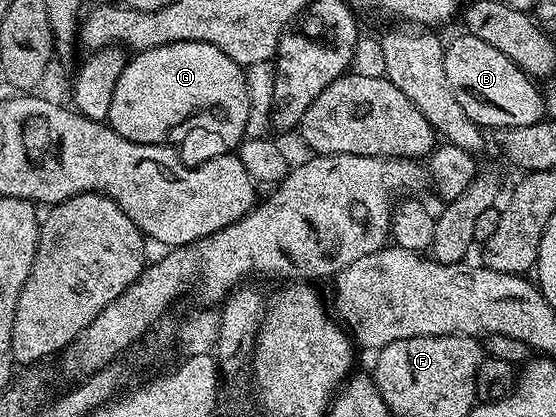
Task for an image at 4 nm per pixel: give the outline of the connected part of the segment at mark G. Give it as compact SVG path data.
M185 41L154 47L128 58L121 77L117 77L106 122L134 143L179 145L194 131L242 140L243 119L251 119L246 70L213 45Z

